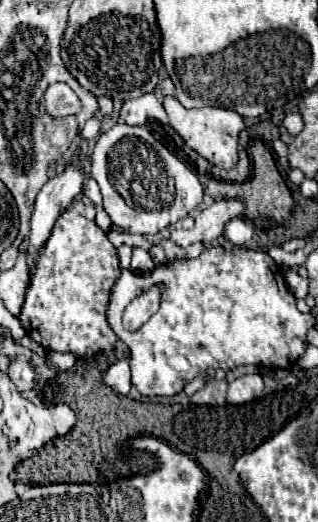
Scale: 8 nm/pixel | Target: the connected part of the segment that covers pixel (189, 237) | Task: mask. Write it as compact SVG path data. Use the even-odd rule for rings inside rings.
M219 199L205 207L191 229L171 231L171 241L179 247L189 247L193 243L215 243L223 235L223 227L229 219L243 215L243 203L237 199Z

